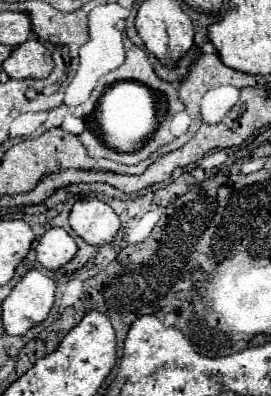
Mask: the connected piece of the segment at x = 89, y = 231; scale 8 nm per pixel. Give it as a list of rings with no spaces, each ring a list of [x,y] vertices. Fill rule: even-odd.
[[[97,197],[77,201],[69,213],[71,229],[91,245],[109,243],[119,231],[119,217]]]

